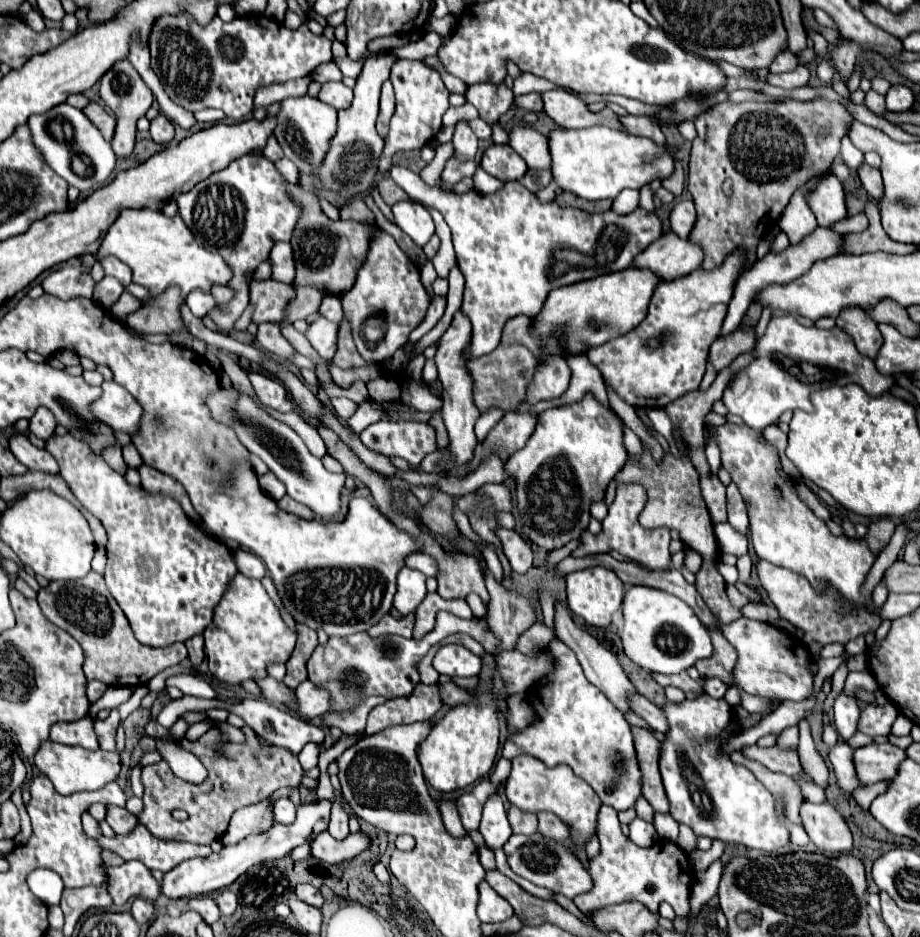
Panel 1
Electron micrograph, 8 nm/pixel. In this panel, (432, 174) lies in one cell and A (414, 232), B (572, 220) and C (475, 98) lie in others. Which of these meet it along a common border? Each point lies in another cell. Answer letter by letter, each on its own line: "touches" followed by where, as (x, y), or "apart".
A: apart
B: touches (426, 181)
C: apart

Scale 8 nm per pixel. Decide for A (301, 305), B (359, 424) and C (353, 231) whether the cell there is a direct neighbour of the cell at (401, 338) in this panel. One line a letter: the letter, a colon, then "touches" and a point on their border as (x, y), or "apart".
A: apart
B: apart
C: touches (363, 260)

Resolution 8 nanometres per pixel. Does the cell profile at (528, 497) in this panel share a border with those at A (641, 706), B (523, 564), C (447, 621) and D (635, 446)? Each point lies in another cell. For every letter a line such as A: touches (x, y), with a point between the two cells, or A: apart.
A: apart
B: touches (525, 538)
C: apart
D: touches (623, 441)

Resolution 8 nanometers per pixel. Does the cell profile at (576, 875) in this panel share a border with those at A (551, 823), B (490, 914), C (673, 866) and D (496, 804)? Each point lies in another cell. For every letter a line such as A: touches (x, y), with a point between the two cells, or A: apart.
A: touches (550, 838)
B: apart
C: touches (592, 883)
D: touches (507, 840)

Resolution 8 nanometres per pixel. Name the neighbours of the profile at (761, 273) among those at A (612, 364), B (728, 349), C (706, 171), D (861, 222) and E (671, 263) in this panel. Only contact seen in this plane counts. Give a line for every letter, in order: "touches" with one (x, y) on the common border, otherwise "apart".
A: touches (729, 302)
B: touches (731, 331)
C: touches (750, 267)
D: touches (835, 231)
E: apart

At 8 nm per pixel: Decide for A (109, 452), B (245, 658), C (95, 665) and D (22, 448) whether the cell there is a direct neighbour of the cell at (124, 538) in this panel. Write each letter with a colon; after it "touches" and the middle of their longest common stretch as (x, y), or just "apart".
A: touches (110, 465)
B: touches (218, 603)
C: touches (129, 622)
D: touches (54, 458)

